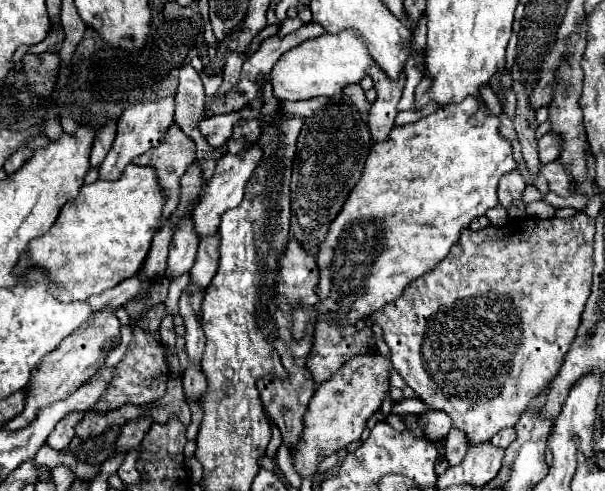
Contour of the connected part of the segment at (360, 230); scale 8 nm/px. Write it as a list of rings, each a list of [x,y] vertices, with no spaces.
[[[468,96],[464,102],[442,106],[414,124],[394,128],[384,144],[372,146],[358,184],[350,190],[342,212],[338,212],[326,240],[318,248],[318,304],[314,306],[314,312],[310,312],[310,308],[294,308],[294,338],[302,340],[308,332],[306,324],[312,322],[312,318],[320,320],[328,312],[336,320],[342,320],[342,324],[356,324],[360,318],[366,318],[384,304],[396,300],[410,280],[432,270],[450,252],[458,242],[462,228],[498,204],[498,180],[518,166],[512,158],[510,142],[498,136],[498,116],[488,116],[478,128],[470,126],[468,120],[476,110],[478,100]]]

